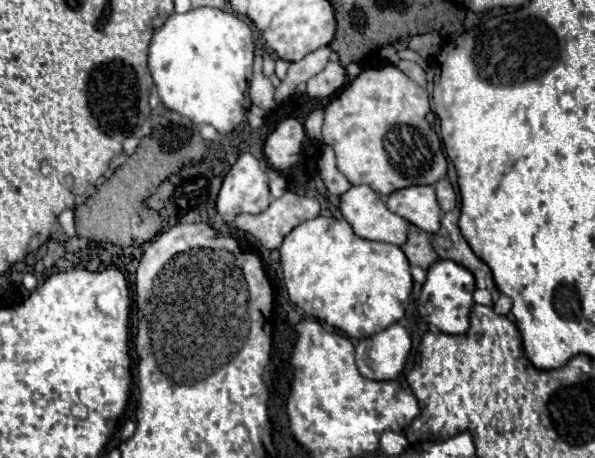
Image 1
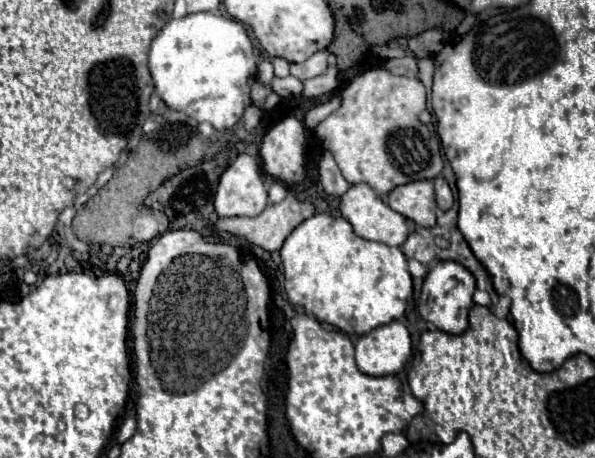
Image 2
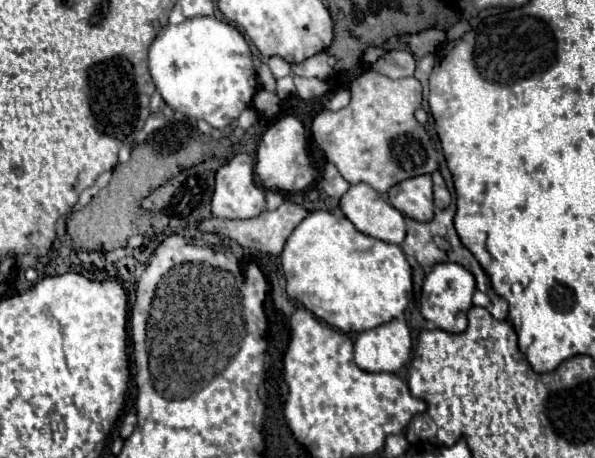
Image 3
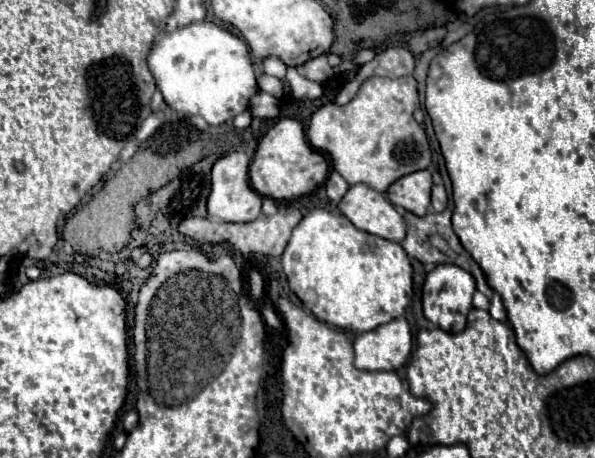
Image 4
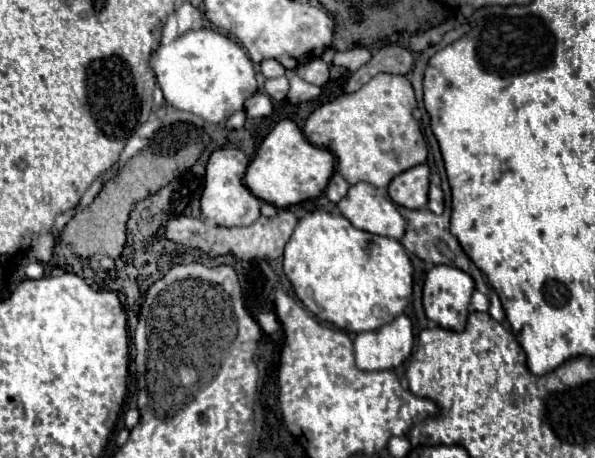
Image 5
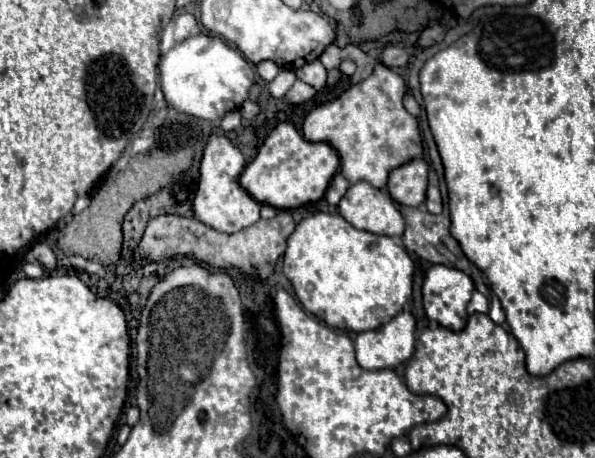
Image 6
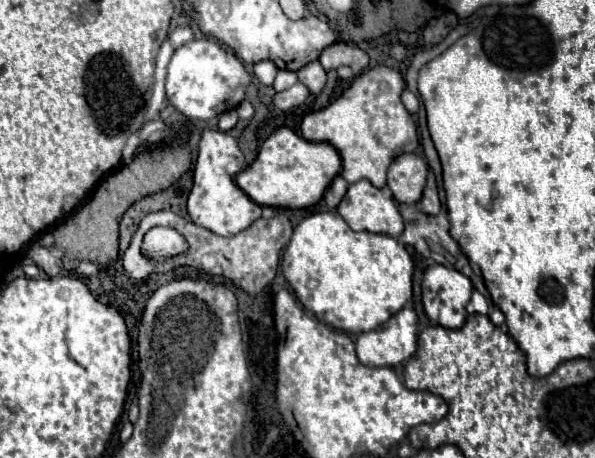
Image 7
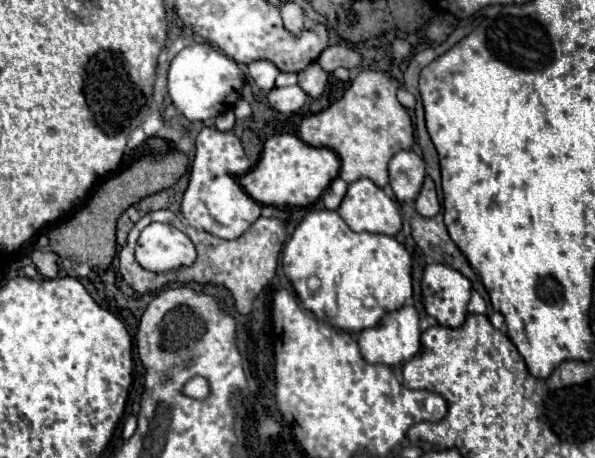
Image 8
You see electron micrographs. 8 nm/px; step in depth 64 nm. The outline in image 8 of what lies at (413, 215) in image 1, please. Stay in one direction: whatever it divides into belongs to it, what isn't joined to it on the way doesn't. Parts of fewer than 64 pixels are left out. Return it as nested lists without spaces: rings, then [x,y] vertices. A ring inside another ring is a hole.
[[[402,150],[392,156],[388,170],[390,186],[398,202],[414,200],[424,182],[424,160],[414,150]]]

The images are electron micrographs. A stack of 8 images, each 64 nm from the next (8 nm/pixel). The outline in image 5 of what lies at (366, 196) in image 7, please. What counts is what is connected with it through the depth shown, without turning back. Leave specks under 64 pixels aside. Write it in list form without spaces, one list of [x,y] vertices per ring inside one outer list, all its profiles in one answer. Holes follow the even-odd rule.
[[[358,182],[350,186],[346,198],[338,202],[338,208],[358,230],[396,240],[404,236],[406,222],[386,190]]]

